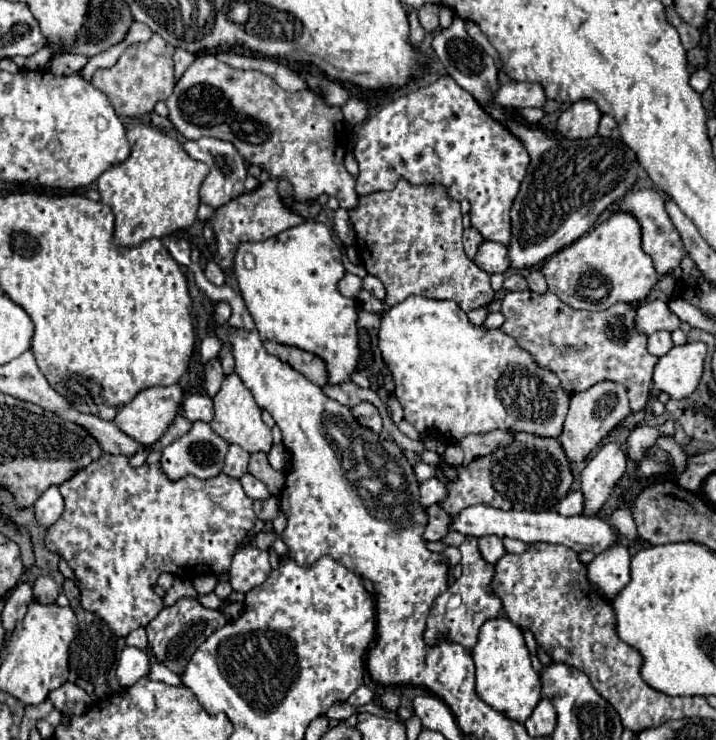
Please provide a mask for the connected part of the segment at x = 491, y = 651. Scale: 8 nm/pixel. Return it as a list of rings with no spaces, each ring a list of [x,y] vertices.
[[[495,617],[481,625],[479,641],[471,649],[475,663],[475,691],[477,697],[495,711],[523,723],[541,699],[541,681],[531,665],[529,651],[521,627],[507,617]]]

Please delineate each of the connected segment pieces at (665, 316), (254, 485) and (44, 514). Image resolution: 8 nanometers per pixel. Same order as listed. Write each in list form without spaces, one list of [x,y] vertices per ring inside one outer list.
[[[661,299],[647,301],[637,311],[637,327],[645,335],[651,335],[655,331],[675,331],[681,325],[679,317],[669,309],[669,305]]]
[[[251,473],[243,475],[239,481],[241,481],[241,485],[243,485],[243,491],[245,491],[251,499],[267,499],[267,497],[269,497],[267,487],[265,487],[259,479],[255,479]]]
[[[51,485],[35,503],[37,521],[45,527],[51,527],[61,517],[63,509],[65,509],[65,505],[63,505],[63,497],[61,497],[57,485]]]

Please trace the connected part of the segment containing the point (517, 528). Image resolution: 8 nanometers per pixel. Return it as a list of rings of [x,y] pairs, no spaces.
[[[473,505],[463,509],[457,517],[453,517],[451,529],[463,533],[463,535],[473,535],[473,537],[483,537],[483,535],[497,535],[497,537],[513,537],[525,543],[561,543],[565,547],[571,547],[575,551],[593,551],[595,555],[613,547],[617,543],[617,533],[615,529],[605,523],[599,517],[563,517],[555,511],[501,511],[493,509],[487,505]]]

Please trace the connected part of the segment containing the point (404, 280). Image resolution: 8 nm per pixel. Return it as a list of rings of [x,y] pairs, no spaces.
[[[405,177],[395,189],[361,195],[359,205],[349,209],[357,235],[357,253],[369,275],[383,281],[387,289],[385,305],[393,307],[409,295],[457,301],[463,311],[471,311],[493,301],[489,275],[481,271],[463,251],[463,225],[459,201],[451,199],[445,185],[413,185]]]

